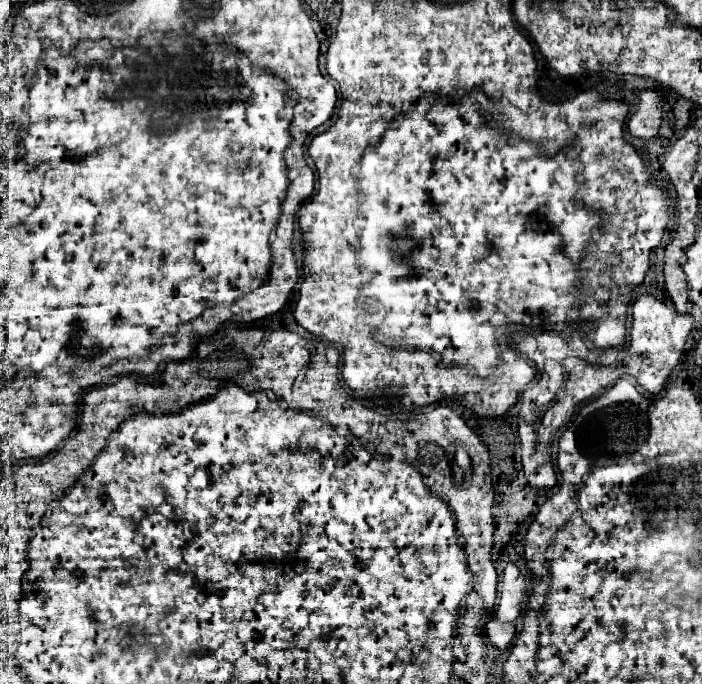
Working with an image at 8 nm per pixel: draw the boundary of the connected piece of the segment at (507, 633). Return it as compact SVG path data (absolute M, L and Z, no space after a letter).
M490 619L484 625L484 635L496 649L506 649L516 637L516 627L514 623L500 623L496 619Z

